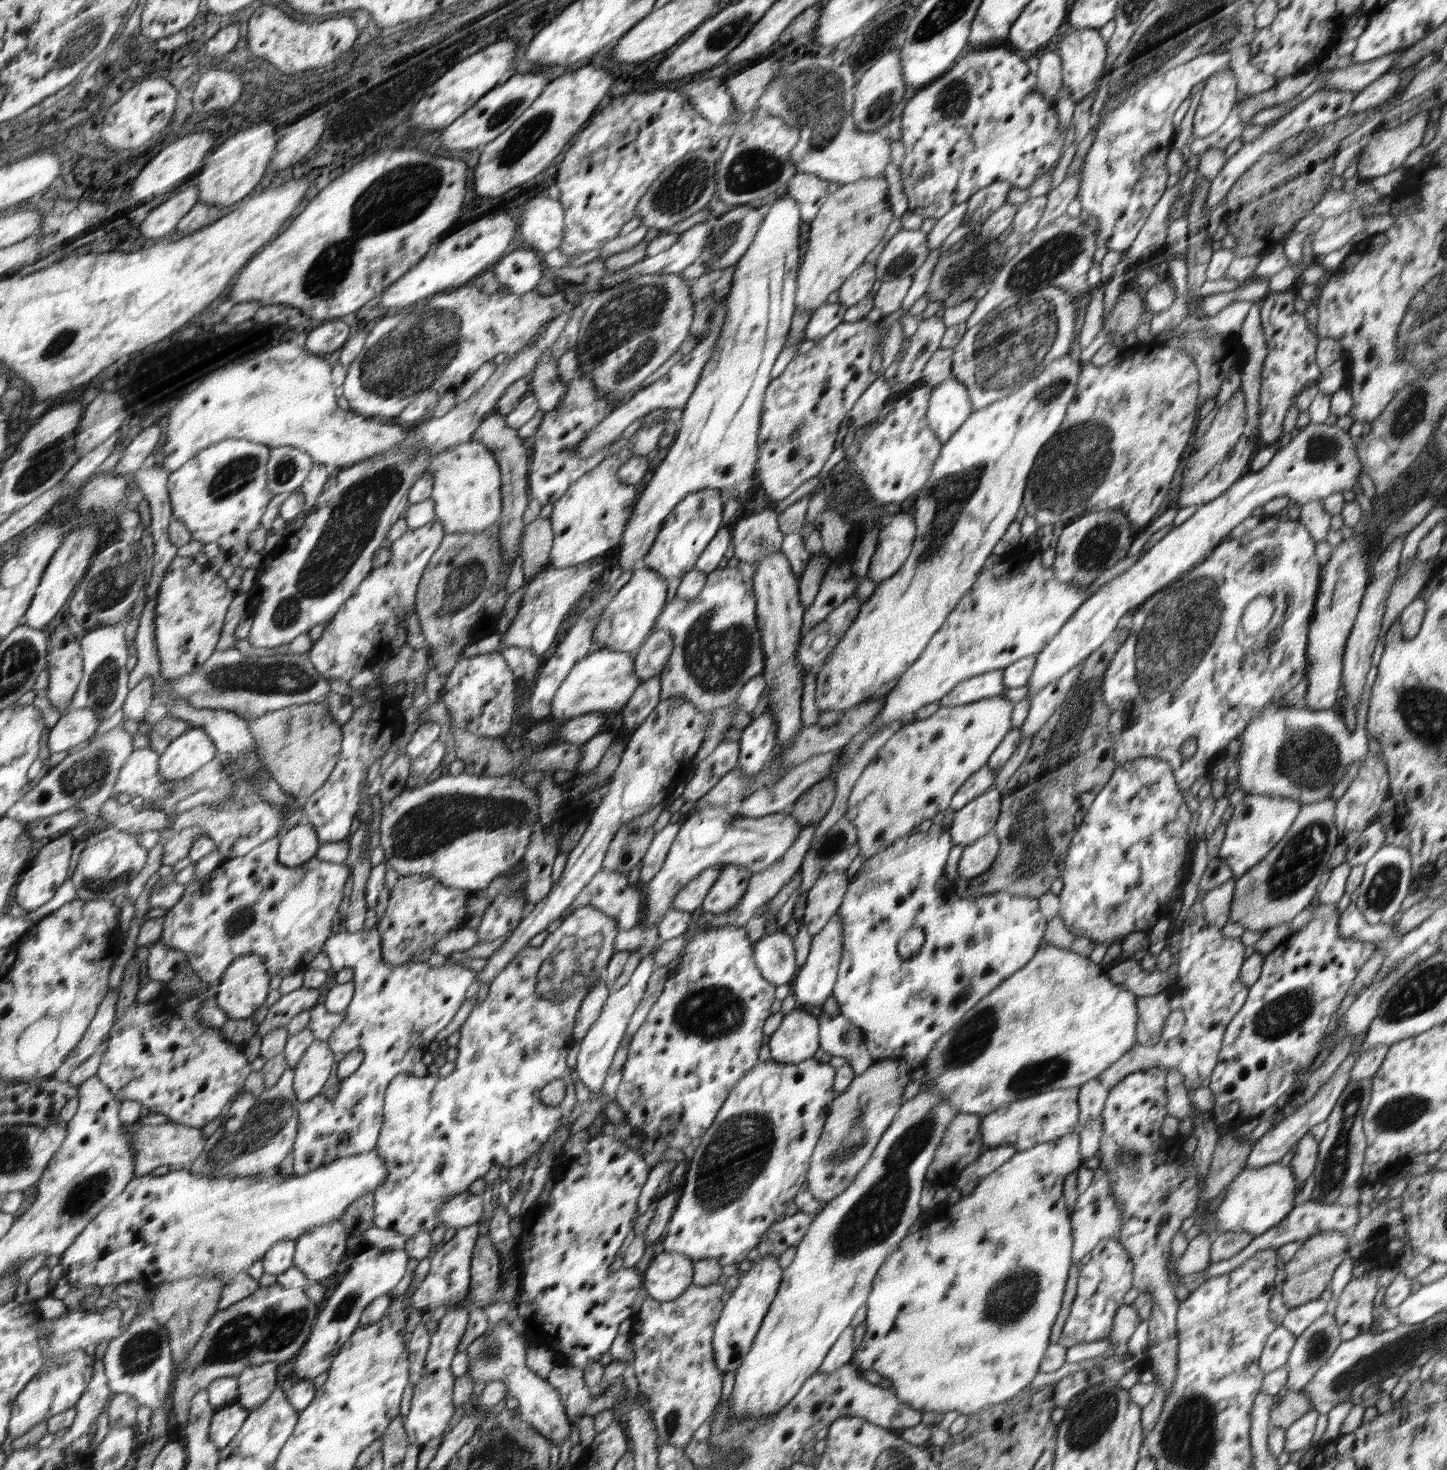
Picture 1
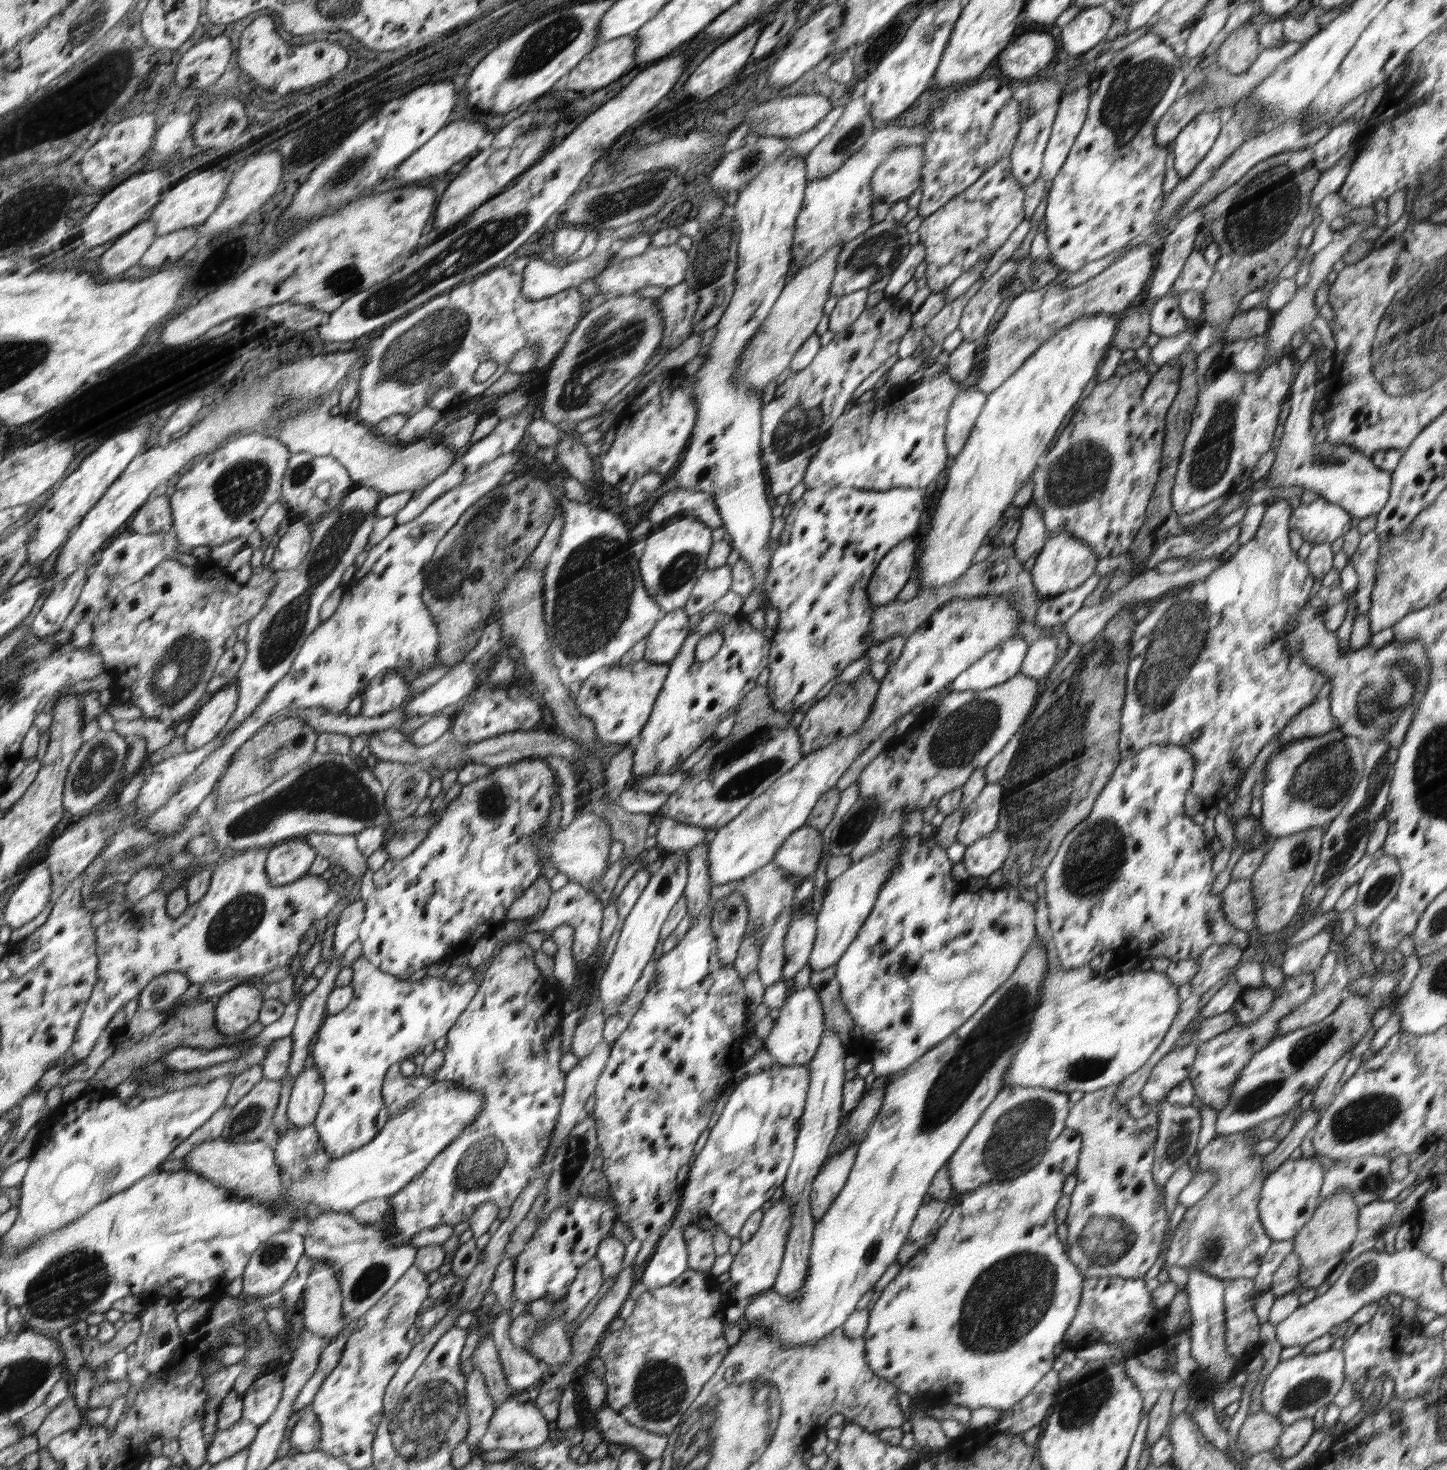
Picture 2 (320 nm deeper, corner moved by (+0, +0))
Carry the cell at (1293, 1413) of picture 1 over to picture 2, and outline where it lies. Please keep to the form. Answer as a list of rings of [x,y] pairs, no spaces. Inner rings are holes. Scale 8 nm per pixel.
[[[1266,1411],[1249,1413],[1237,1434],[1236,1448],[1239,1452],[1258,1454],[1270,1451],[1278,1442],[1285,1428],[1278,1418]]]

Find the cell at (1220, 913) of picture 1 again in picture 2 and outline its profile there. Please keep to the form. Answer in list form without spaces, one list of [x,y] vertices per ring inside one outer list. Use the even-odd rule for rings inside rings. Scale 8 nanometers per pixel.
[[[1242,880],[1230,882],[1222,891],[1221,896],[1222,912],[1230,924],[1247,932],[1255,929],[1255,900],[1250,892],[1242,894]]]

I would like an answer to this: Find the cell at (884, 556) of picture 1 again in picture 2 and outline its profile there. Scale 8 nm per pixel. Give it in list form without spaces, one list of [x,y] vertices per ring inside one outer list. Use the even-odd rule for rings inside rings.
[[[907,538],[892,549],[888,558],[880,562],[880,570],[876,570],[876,578],[872,579],[872,607],[883,606],[894,602],[900,590],[910,583],[908,580],[915,570],[916,542]]]

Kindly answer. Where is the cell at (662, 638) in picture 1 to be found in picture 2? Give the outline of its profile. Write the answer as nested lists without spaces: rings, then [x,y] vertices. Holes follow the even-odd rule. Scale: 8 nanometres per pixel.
[[[684,609],[665,613],[646,639],[643,658],[651,663],[669,663],[674,660],[689,634],[689,624],[689,616]]]

